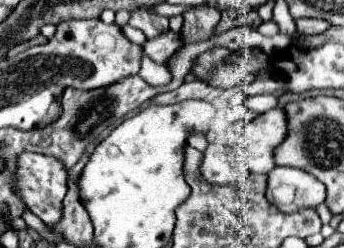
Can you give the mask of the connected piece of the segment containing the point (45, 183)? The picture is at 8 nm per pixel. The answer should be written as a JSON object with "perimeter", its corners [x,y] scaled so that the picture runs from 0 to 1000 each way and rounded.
{"perimeter":[[[58,617],[52,625],[52,698],[47,698],[52,778],[81,827],[81,843],[110,867],[134,907],[157,915],[180,875],[180,802],[192,786],[192,681],[157,633],[134,633],[116,617]]]}

